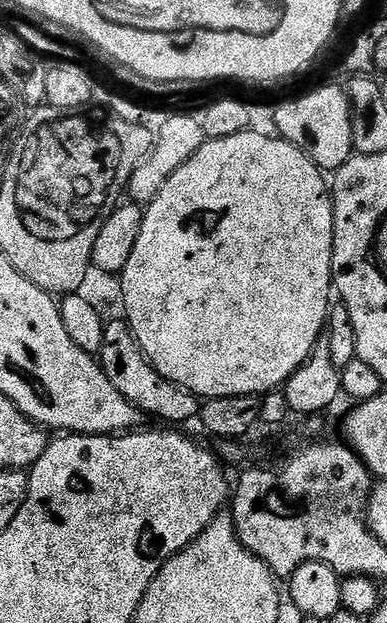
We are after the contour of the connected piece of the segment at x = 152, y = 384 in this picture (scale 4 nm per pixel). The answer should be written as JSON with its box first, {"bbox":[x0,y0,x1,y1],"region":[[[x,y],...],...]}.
{"bbox":[100,320,200,427],"region":[[[125,320],[106,321],[104,331],[104,343],[100,354],[100,364],[104,375],[108,375],[108,383],[128,399],[147,418],[159,417],[159,422],[169,423],[171,426],[178,427],[181,421],[190,421],[199,416],[200,399],[194,393],[190,393],[184,387],[164,379],[156,367],[142,354],[142,348],[138,346],[134,333],[130,330],[129,324]]]}

